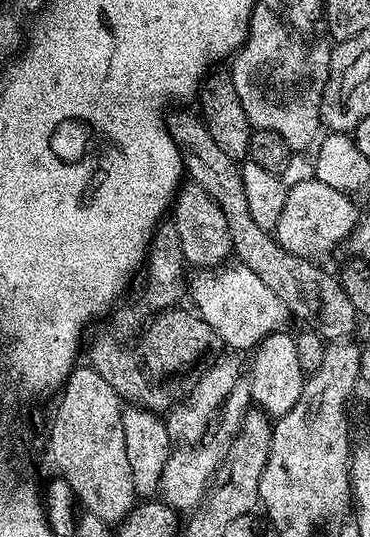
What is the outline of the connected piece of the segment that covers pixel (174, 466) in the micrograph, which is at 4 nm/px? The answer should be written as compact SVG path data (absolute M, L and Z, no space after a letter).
M236 383L233 391L229 391L229 395L223 400L223 408L219 411L213 436L183 451L187 453L172 452L171 458L165 463L165 471L161 475L161 483L159 484L162 500L166 501L172 509L193 511L201 504L203 494L207 492L207 486L211 484L216 471L219 469L219 464L223 461L223 454L227 452L227 446L237 435L247 410L252 408L252 405L250 388L246 384Z

